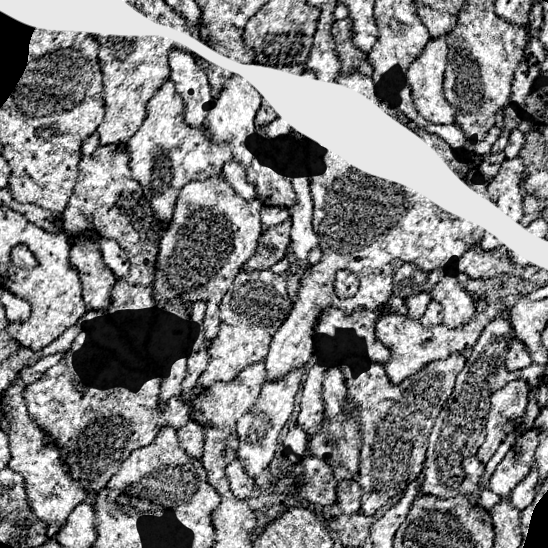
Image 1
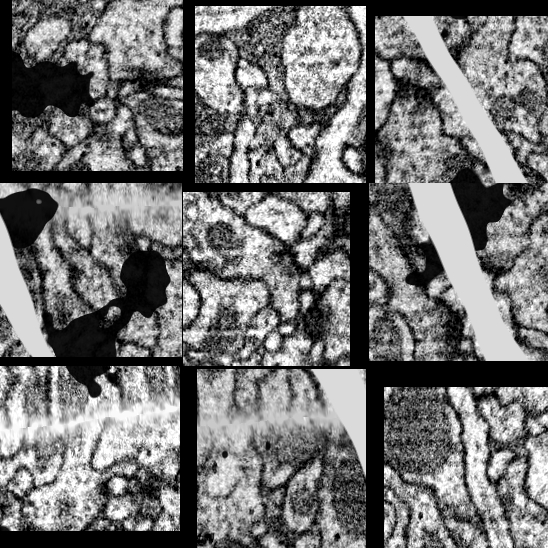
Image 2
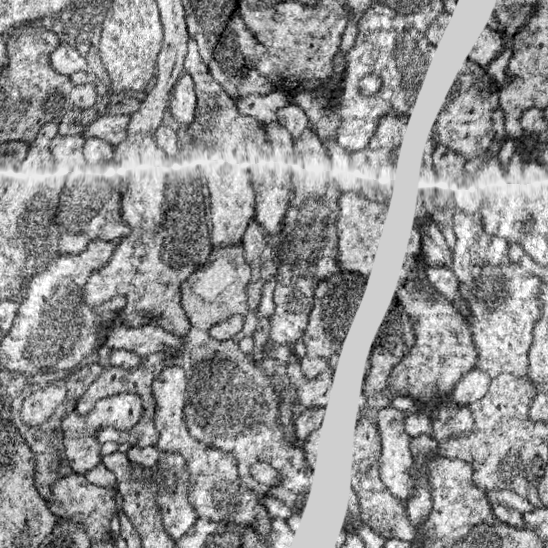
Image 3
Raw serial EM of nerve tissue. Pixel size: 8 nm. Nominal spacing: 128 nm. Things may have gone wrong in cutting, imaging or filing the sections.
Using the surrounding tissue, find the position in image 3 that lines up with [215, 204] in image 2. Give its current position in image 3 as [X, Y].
[402, 12]

